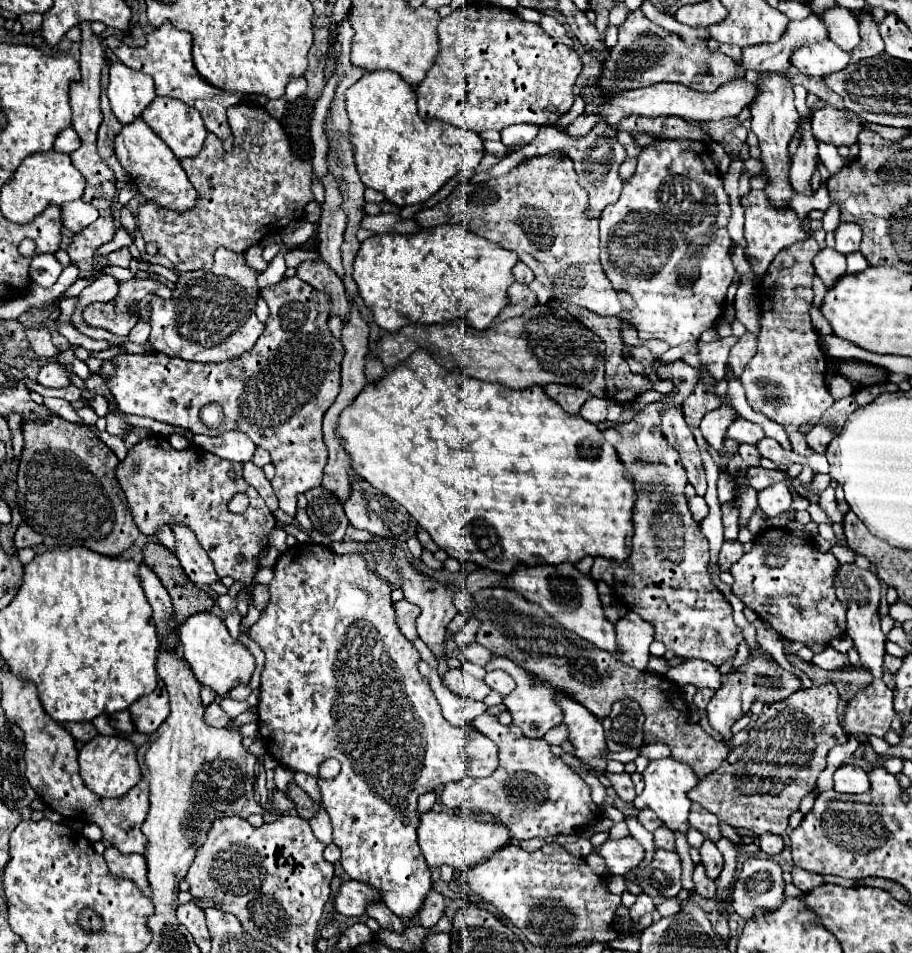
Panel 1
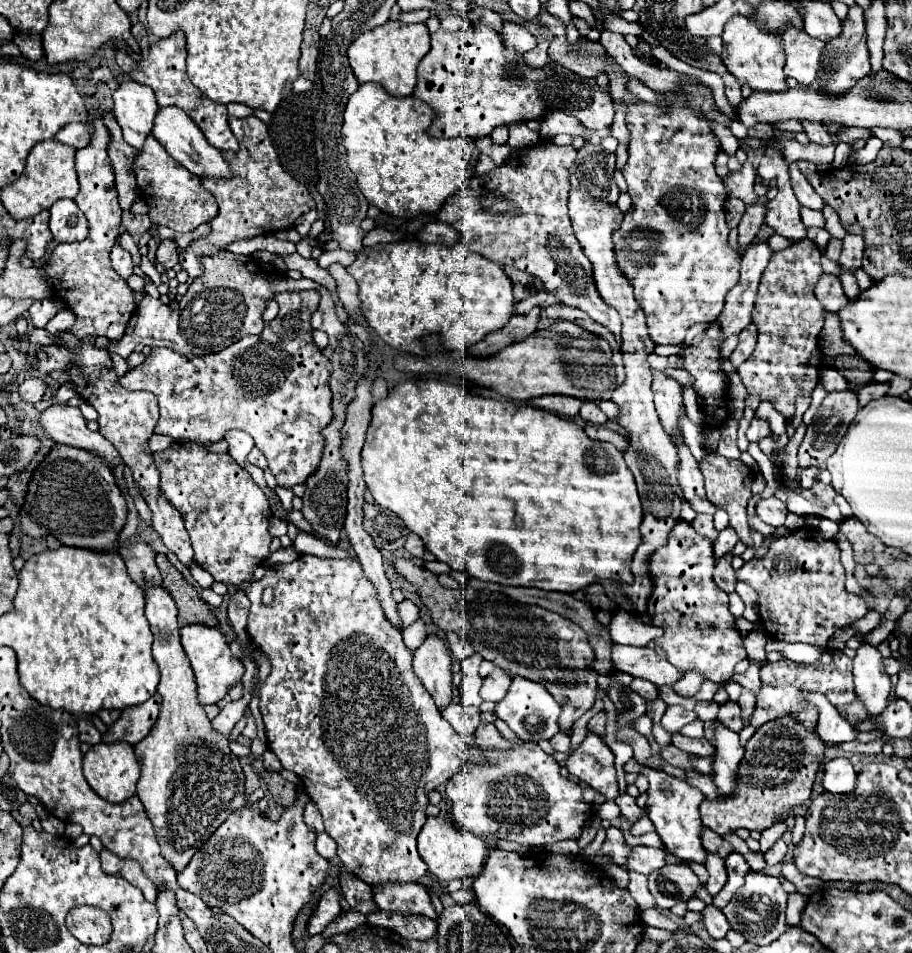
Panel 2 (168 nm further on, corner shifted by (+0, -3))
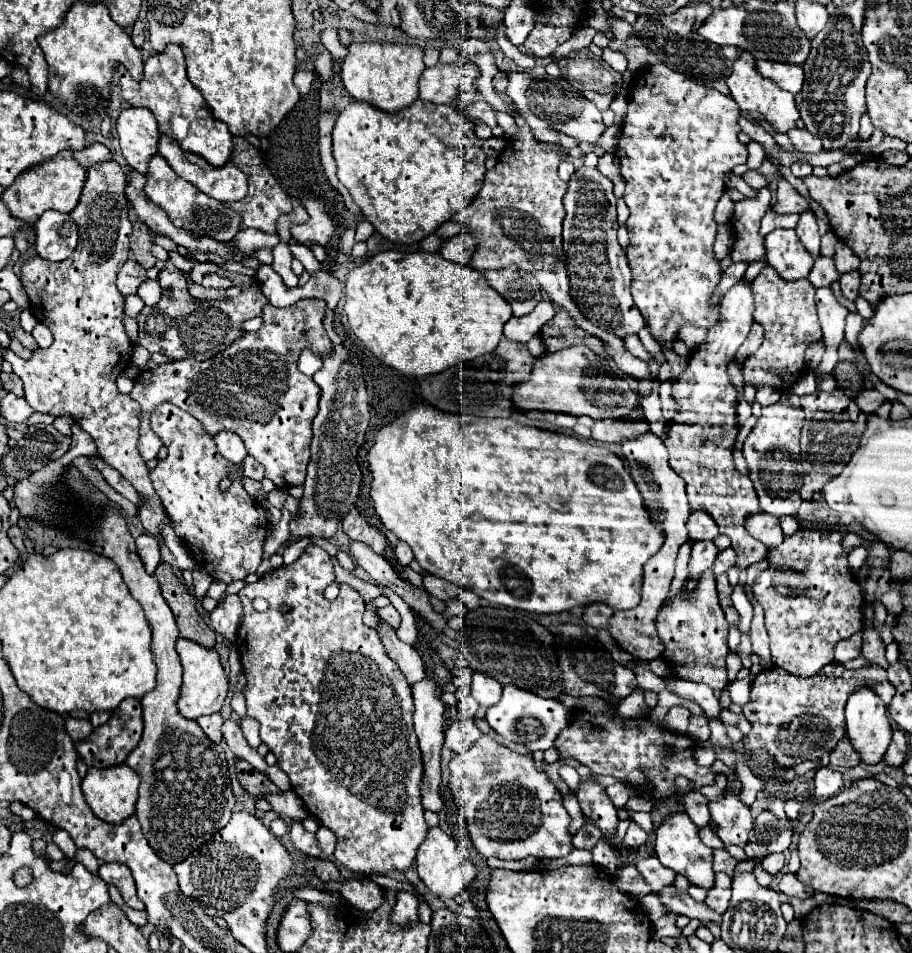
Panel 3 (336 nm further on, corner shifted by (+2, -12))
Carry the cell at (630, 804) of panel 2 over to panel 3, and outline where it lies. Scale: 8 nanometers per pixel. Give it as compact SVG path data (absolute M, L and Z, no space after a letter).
M631 819L631 821L629 821L627 835L625 835L625 839L623 839L623 845L629 847L629 849L637 849L637 847L641 847L645 841L647 841L647 833Z

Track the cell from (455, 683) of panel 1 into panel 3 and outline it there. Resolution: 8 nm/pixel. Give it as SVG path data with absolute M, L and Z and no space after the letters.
M467 695L465 699L461 699L456 704L457 707L457 718L458 720L467 720L473 719L473 715L475 715L475 711L477 711L477 703L475 703L475 699L471 697L471 695Z

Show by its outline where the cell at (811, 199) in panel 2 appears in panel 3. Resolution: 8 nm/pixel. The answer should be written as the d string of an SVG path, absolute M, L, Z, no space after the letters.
M805 209L799 213L799 225L795 227L801 243L805 245L805 249L817 257L819 255L819 233L817 233L817 221L815 221L815 213L813 209Z

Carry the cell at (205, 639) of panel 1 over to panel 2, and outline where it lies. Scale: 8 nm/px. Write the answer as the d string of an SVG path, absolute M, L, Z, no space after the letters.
M189 624L181 628L181 644L185 648L185 654L191 660L195 680L197 680L197 700L205 704L217 704L225 698L225 694L243 678L243 664L239 658L235 658L229 650L229 644L225 642L225 636L217 628L207 628L201 624Z

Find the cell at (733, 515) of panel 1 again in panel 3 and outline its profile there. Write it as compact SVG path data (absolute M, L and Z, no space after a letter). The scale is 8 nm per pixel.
M733 547L723 549L723 551L719 551L719 555L717 555L715 563L713 563L713 573L715 573L715 575L725 573L733 563L735 563L735 549L733 549Z

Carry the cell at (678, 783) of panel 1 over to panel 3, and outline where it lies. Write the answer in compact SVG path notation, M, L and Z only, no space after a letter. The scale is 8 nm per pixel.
M673 813L669 817L663 819L663 823L657 827L655 831L655 855L659 857L659 861L673 869L675 873L685 875L691 883L699 885L699 887L713 887L713 869L711 869L711 855L713 849L703 845L703 841L699 839L699 827L691 821L691 817L687 813Z

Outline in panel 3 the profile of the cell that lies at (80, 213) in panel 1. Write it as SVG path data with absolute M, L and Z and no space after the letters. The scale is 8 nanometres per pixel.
M47 211L39 221L35 223L35 249L39 257L47 261L63 261L67 259L79 239L77 223L71 219L69 213L59 211Z

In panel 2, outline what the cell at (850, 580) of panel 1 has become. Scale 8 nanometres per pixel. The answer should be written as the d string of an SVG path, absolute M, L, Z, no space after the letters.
M863 642L857 648L853 678L855 678L857 700L867 708L869 716L879 716L889 704L891 680L885 674L883 656L879 654L877 648L873 648L867 642Z

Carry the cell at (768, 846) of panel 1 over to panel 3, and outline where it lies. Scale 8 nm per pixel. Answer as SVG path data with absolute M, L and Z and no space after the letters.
M775 853L775 855L767 855L765 859L761 859L761 867L771 873L771 875L777 875L785 865L785 857L781 853Z

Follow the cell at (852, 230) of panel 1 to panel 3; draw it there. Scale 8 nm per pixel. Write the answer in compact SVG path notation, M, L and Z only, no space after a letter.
M849 271L849 273L841 273L839 275L839 283L841 283L841 291L845 297L849 297L851 301L857 297L859 293L859 283L861 283L861 275L859 271Z

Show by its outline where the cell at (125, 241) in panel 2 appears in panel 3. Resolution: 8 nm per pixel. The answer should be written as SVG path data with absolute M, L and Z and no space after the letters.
M147 279L143 285L139 285L137 295L145 301L145 305L155 305L161 299L161 285L157 281Z

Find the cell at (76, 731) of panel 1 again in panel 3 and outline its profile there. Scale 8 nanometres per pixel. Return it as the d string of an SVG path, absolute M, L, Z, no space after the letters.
M67 719L65 729L71 735L71 739L75 743L79 743L81 739L87 739L87 735L93 731L93 725L89 721L81 721L81 719Z

